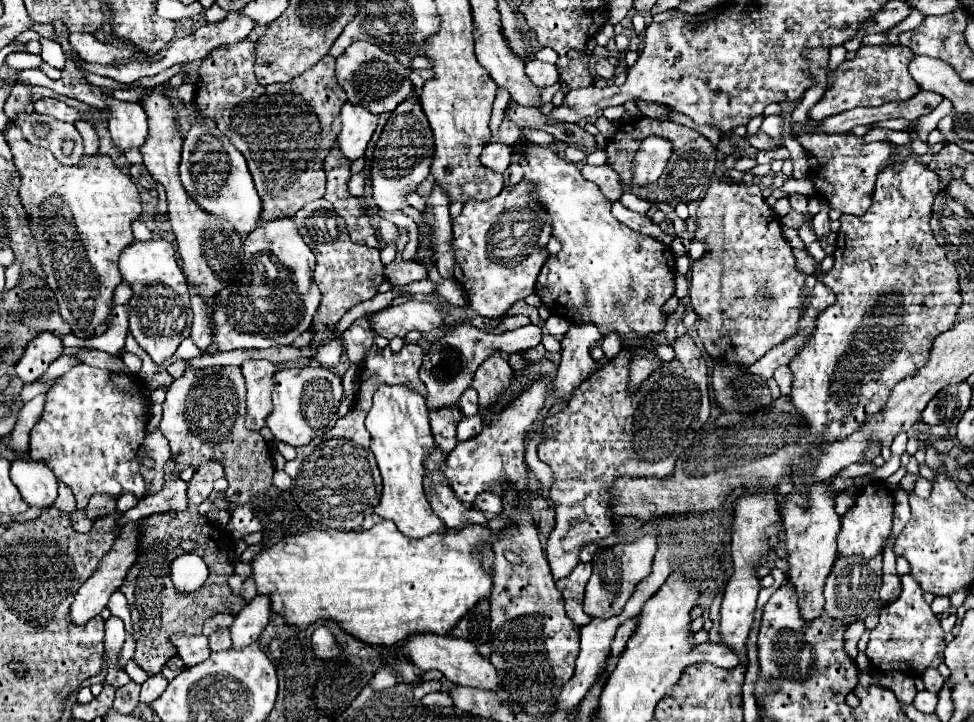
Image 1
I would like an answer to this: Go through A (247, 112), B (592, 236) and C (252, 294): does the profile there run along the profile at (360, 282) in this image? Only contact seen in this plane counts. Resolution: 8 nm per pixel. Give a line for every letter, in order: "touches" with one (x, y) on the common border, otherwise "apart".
A: touches (307, 203)
B: apart
C: touches (313, 269)

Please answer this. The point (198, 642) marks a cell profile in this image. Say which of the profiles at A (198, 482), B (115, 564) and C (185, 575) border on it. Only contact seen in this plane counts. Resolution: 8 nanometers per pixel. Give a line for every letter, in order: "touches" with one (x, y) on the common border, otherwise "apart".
A: touches (181, 634)
B: apart
C: apart

